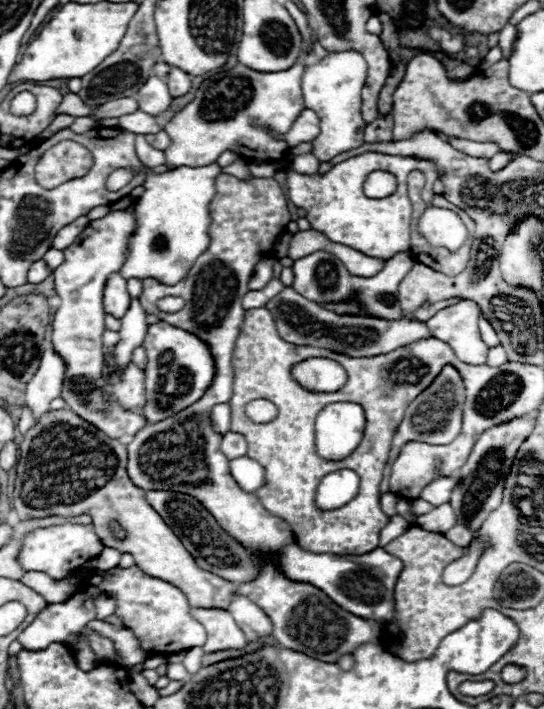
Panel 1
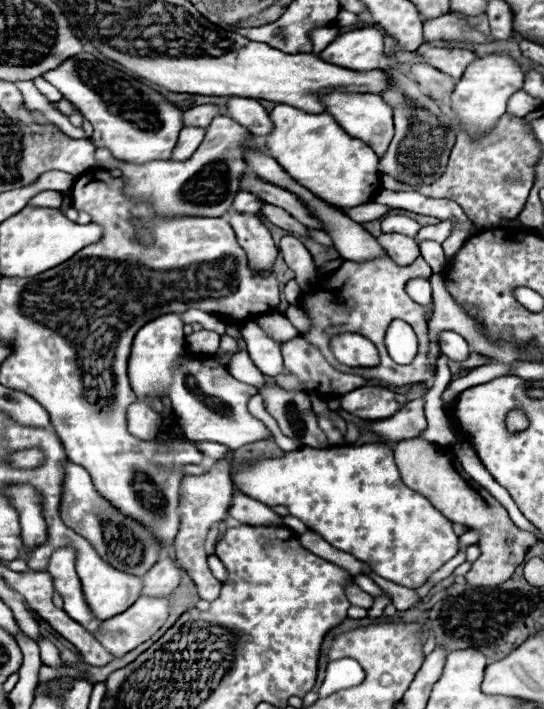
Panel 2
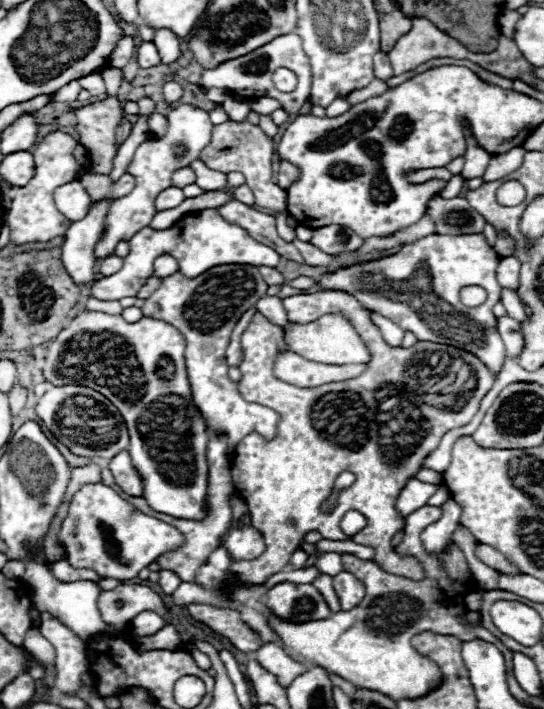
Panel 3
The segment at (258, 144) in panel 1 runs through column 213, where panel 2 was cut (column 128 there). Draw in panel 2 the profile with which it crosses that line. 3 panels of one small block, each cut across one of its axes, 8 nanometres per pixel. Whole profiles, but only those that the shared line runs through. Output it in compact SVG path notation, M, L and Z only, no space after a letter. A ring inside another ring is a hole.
M84 52L62 62L42 78L56 86L92 122L92 142L96 148L108 148L114 158L128 164L170 160L178 132L182 130L182 110L166 102L152 88Z

